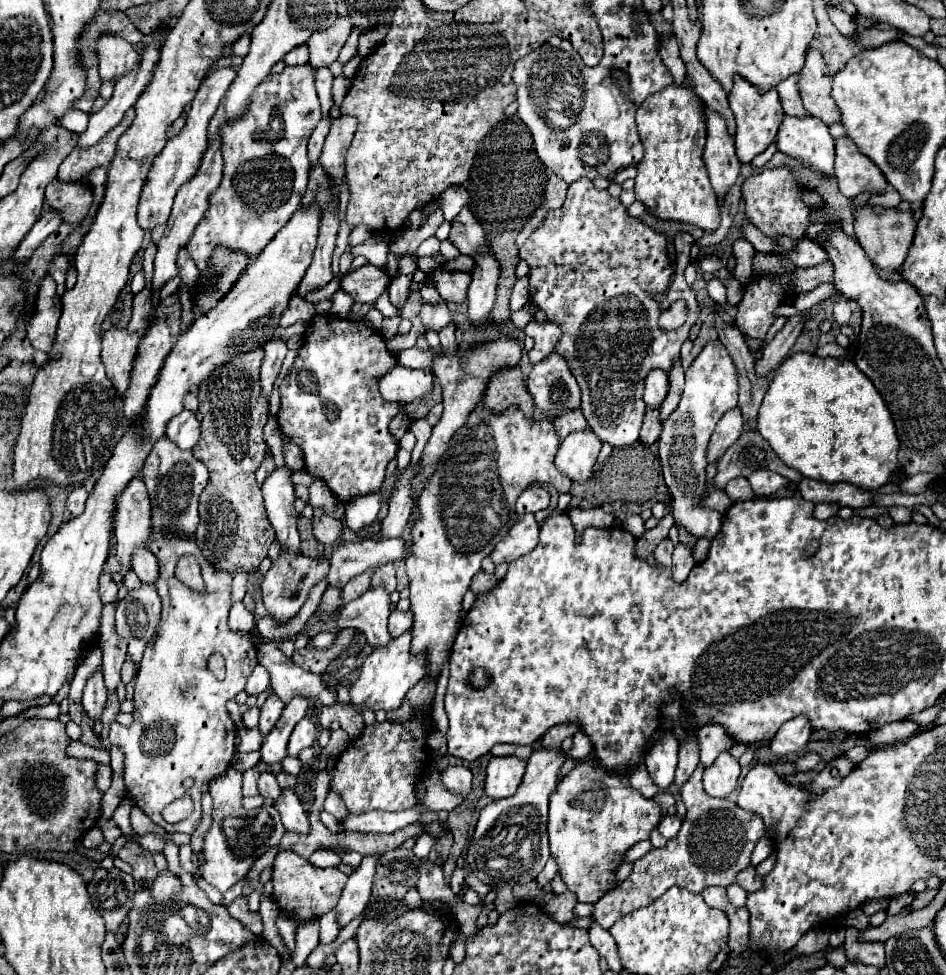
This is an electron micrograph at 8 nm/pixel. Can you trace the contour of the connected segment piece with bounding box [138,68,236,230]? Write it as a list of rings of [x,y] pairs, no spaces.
[[[218,68],[208,78],[204,78],[200,90],[196,92],[196,98],[192,100],[192,108],[186,116],[186,126],[182,128],[182,132],[178,136],[168,140],[168,144],[164,146],[164,150],[158,154],[156,162],[152,164],[152,174],[148,178],[148,186],[144,186],[144,194],[142,194],[140,208],[138,208],[138,222],[144,230],[154,230],[156,226],[166,224],[176,192],[180,190],[180,186],[184,182],[188,182],[198,172],[202,154],[206,152],[206,146],[208,146],[208,136],[206,136],[208,124],[210,124],[212,116],[216,114],[220,100],[224,98],[228,86],[232,84],[234,74],[236,72],[232,68]]]

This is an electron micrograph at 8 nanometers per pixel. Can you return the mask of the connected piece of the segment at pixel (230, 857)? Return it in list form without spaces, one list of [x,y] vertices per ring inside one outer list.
[[[228,768],[220,778],[210,782],[210,794],[214,798],[214,824],[204,840],[204,864],[200,866],[200,872],[210,886],[218,892],[226,892],[248,874],[252,864],[264,852],[274,850],[280,844],[286,830],[280,822],[276,806],[262,806],[250,812],[242,810],[242,772],[236,772],[234,768]]]

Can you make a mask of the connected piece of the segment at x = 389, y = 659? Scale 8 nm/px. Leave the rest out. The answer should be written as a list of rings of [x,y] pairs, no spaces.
[[[410,632],[394,638],[388,646],[376,648],[358,670],[358,678],[350,682],[348,692],[354,708],[378,710],[398,710],[404,702],[406,692],[426,676],[426,662],[422,658],[410,656]]]

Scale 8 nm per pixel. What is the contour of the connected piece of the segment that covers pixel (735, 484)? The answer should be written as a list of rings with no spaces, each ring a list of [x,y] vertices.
[[[734,478],[734,480],[730,480],[724,490],[726,490],[726,494],[730,496],[732,502],[740,502],[740,500],[746,500],[746,498],[754,496],[746,478]]]

